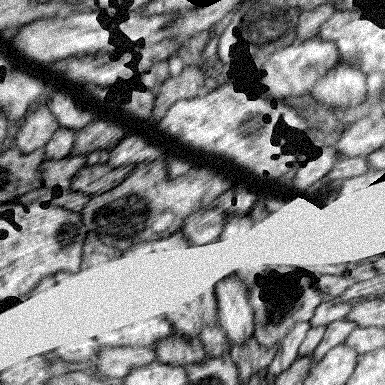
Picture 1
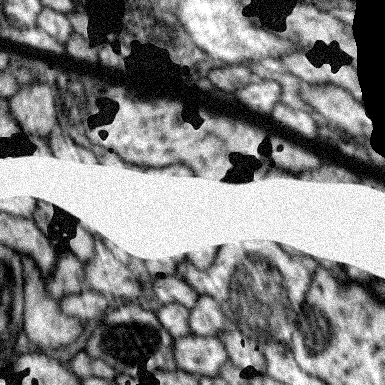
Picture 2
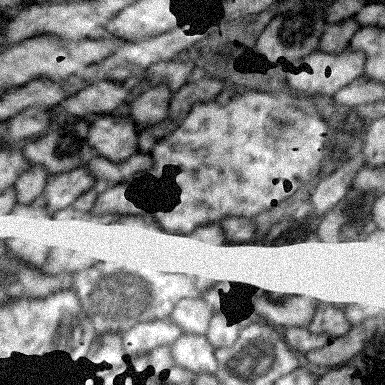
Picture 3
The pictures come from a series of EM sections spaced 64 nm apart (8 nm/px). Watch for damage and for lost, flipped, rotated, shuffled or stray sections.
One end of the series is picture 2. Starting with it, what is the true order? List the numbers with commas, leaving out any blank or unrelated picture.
2, 3, 1

